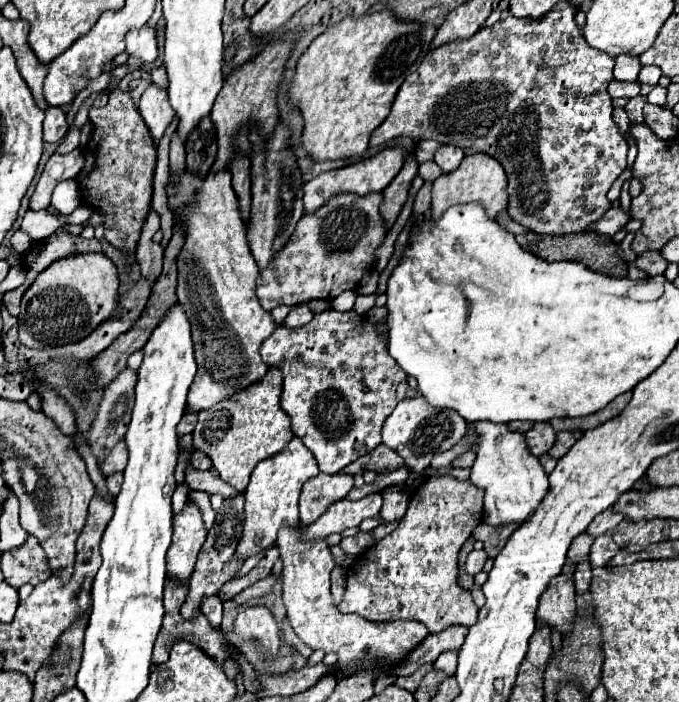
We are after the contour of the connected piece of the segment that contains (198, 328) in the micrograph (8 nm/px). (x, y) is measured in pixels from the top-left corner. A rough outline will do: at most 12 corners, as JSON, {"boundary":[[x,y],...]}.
{"boundary":[[225,168],[169,176],[199,412],[265,376],[277,326]]}

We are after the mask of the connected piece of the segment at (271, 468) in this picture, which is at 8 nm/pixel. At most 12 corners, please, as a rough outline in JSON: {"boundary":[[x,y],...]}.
{"boundary":[[297,436],[257,464],[237,546],[249,558],[299,524],[301,488],[319,468]]}

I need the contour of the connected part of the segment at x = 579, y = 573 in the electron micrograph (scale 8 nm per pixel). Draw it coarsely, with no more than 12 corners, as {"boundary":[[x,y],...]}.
{"boundary":[[579,562],[573,578],[579,594],[591,584],[591,562]]}

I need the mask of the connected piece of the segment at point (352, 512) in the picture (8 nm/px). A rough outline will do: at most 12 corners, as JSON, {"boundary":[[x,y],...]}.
{"boundary":[[381,494],[331,504],[303,528],[307,542],[377,516]]}

